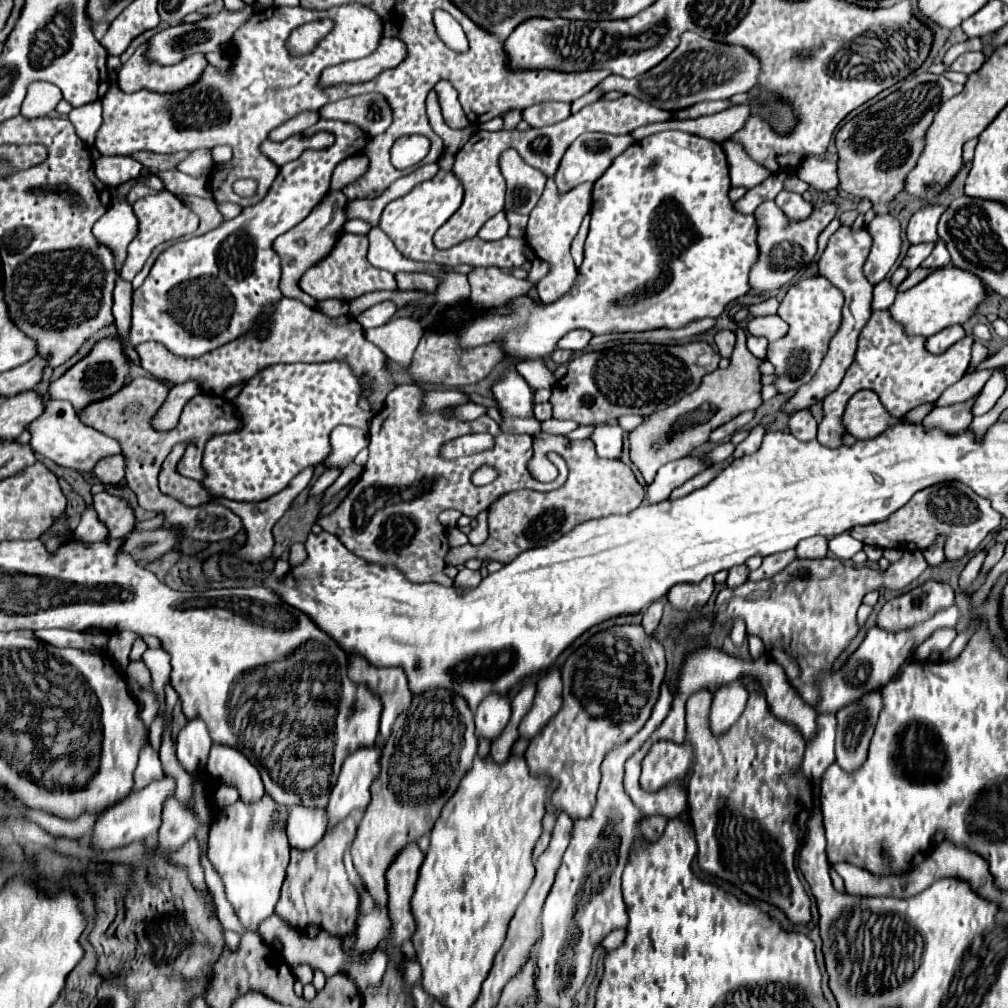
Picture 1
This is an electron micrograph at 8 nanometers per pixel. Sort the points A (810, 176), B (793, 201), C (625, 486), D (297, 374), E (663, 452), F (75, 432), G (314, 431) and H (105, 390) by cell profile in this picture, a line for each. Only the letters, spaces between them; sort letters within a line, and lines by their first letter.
A
B
C
D G
E
F
H

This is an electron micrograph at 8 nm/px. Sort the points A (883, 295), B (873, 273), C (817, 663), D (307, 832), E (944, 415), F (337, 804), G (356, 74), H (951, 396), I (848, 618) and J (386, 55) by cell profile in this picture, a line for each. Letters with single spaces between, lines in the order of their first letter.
A
B
C I
D
E
F
G J
H

